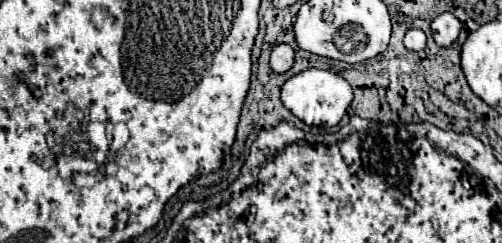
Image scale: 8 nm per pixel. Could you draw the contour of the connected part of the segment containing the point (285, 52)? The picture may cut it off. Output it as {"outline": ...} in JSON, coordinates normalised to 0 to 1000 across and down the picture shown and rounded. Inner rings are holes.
{"outline":[[[554,181],[546,189],[542,222],[538,222],[538,280],[550,305],[562,305],[570,288],[578,288],[586,263],[586,206],[574,181]]]}

